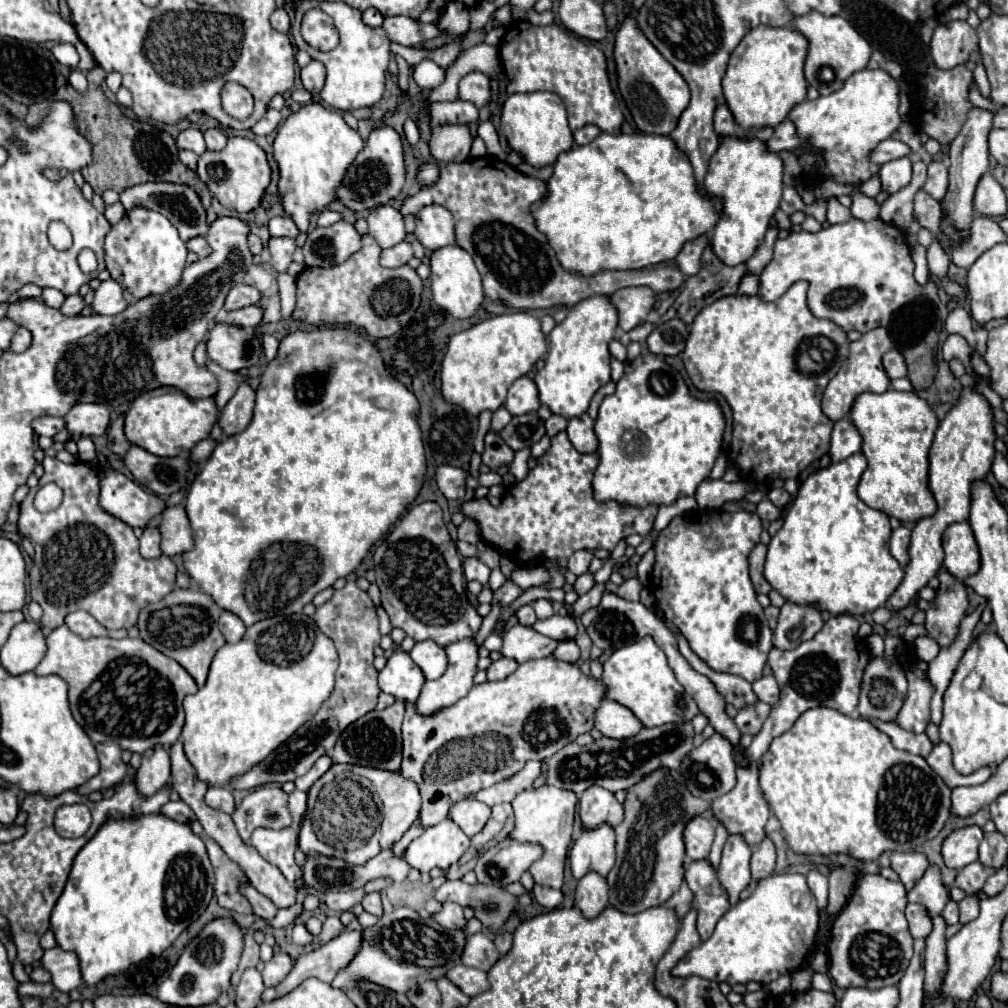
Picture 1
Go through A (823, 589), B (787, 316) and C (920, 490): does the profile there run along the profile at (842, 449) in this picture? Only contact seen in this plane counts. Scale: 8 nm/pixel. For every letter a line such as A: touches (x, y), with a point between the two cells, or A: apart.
A: touches (846, 458)
B: touches (830, 437)
C: touches (858, 432)

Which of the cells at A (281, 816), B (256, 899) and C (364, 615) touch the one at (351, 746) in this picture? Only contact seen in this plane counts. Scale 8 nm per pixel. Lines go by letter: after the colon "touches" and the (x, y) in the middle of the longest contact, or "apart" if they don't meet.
A: apart
B: apart
C: touches (346, 727)

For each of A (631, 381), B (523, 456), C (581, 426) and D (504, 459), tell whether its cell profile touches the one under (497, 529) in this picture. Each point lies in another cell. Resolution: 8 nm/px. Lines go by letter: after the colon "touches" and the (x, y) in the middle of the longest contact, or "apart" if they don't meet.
A: touches (612, 500)
B: touches (525, 477)
C: touches (574, 447)
D: apart

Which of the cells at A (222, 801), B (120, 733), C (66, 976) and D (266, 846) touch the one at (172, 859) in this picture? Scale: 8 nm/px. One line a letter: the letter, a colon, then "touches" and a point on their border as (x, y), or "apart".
A: apart
B: apart
C: touches (76, 957)
D: apart

